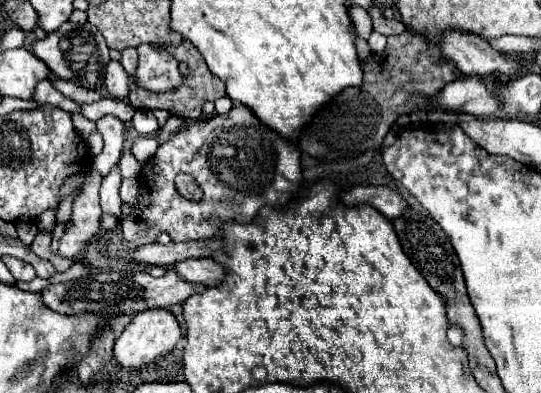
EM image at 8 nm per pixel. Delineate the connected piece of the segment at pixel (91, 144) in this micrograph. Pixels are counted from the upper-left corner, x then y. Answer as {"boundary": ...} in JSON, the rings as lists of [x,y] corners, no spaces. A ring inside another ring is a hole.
{"boundary":[[[98,131],[93,132],[87,139],[86,144],[89,148],[91,156],[96,156],[101,153],[103,149],[103,139]]]}

